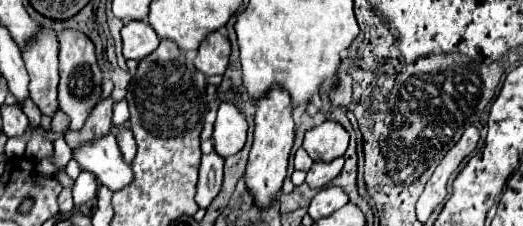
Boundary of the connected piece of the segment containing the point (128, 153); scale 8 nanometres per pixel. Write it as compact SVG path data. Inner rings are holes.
M120 124L120 126L112 126L112 134L118 140L118 146L120 146L120 152L122 152L124 160L130 164L132 158L134 158L134 154L136 154L136 142L134 142L132 130L126 128L124 124Z

